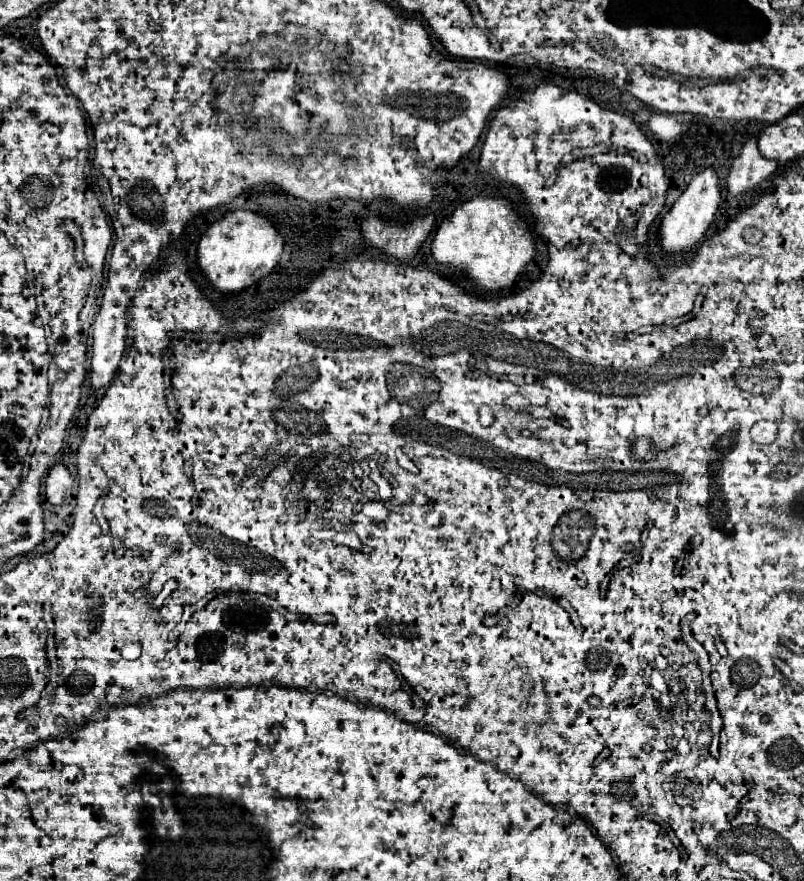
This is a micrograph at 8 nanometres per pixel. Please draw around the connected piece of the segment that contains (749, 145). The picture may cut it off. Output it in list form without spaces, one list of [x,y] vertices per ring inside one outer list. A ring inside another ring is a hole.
[[[753,135],[733,161],[727,179],[729,197],[737,199],[749,195],[761,181],[765,181],[777,169],[777,165],[779,165],[777,161],[761,157],[761,151],[757,149],[757,135]]]

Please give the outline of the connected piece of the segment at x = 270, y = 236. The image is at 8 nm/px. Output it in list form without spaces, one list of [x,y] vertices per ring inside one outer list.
[[[233,209],[225,213],[221,219],[209,225],[205,235],[199,241],[199,267],[203,269],[205,277],[213,285],[217,293],[239,293],[247,287],[251,287],[259,277],[265,277],[271,273],[271,269],[277,265],[279,257],[283,253],[283,235],[273,227],[273,223],[255,211],[249,209]]]

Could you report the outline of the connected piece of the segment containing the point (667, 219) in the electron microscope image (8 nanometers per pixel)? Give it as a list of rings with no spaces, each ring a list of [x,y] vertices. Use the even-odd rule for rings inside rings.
[[[705,167],[699,175],[693,177],[687,191],[675,201],[675,205],[669,209],[669,213],[663,217],[661,223],[661,247],[669,251],[675,257],[681,257],[683,253],[691,251],[695,243],[703,237],[707,227],[711,225],[717,209],[721,203],[721,187],[719,187],[719,175],[713,167]]]

